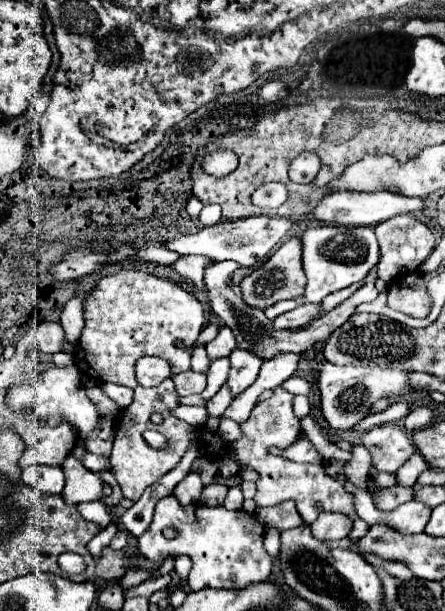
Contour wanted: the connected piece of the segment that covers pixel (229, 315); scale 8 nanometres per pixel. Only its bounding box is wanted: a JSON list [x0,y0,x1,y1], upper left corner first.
[205,262,379,358]

